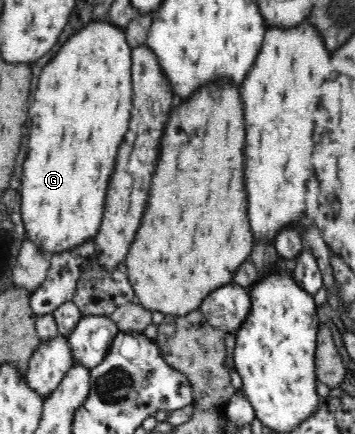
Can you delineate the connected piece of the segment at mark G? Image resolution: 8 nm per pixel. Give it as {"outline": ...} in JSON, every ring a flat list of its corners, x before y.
{"outline":[[107,17,105,20,99,20,97,24,89,24,89,28,81,28,81,32,75,32,63,46,61,50,53,56,53,60,41,70,37,90,33,92,33,102,29,106,29,154,26,154,27,160,23,163,23,175,21,178,21,208,22,223,25,226,27,236,31,243,47,254,61,254,65,250,73,250,75,246,83,244,85,240,91,240,100,232,101,224,104,222,104,212,107,206,109,183,112,182,112,174,116,168,117,151,120,150,120,144,128,131,130,112,132,109,132,48,127,42,123,27,109,23]]}

